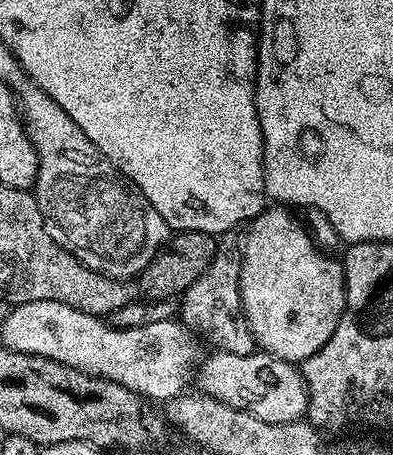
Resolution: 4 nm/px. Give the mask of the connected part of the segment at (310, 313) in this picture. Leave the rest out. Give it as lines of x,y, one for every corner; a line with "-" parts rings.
269,206
252,217
245,244
240,245
239,294
243,317
249,324
256,347
280,360
300,362
318,352
327,338
335,334
335,326
339,326
339,318
345,309
345,271
340,259
324,256
313,245
312,238
289,211
285,206

